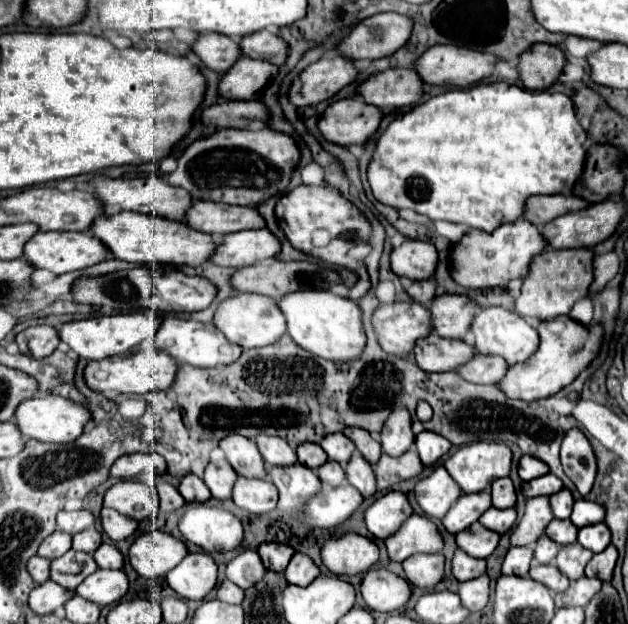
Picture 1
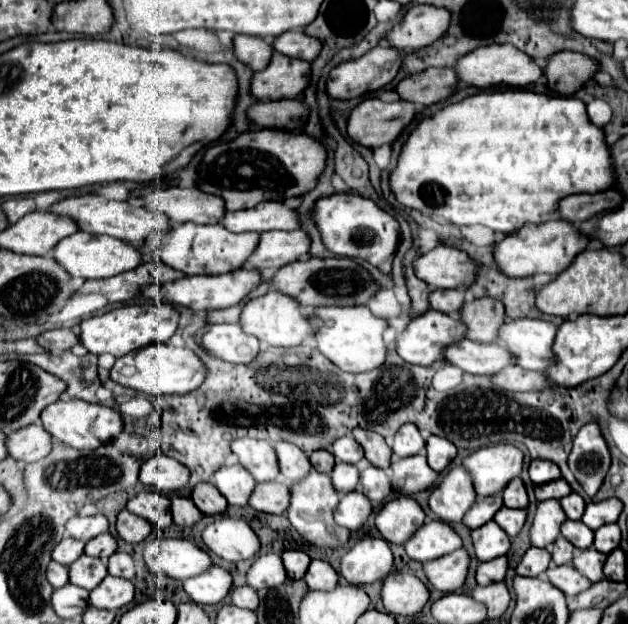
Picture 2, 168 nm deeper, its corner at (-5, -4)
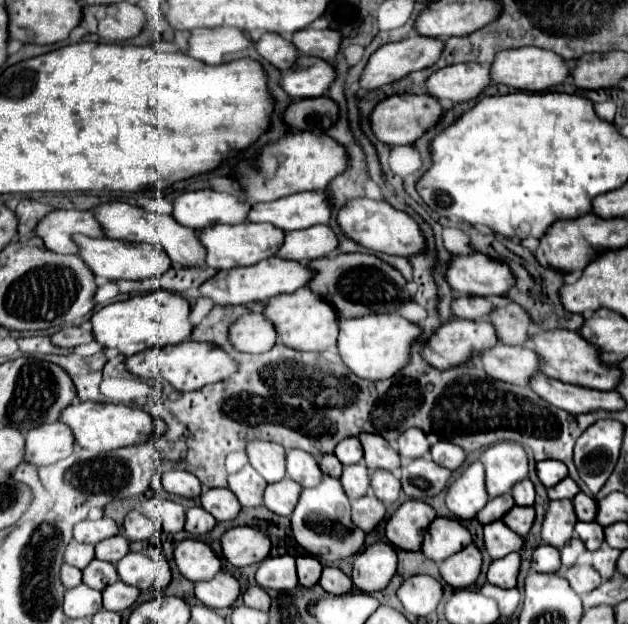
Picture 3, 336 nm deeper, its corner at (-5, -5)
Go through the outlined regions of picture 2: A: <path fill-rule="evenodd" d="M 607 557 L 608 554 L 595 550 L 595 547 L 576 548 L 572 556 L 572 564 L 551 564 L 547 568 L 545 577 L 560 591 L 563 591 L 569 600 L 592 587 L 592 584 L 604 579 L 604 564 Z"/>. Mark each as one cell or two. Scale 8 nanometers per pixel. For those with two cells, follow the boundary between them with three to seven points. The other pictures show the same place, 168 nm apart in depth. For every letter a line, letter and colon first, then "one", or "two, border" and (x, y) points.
A: two, border (571, 565), (584, 574), (592, 583)

